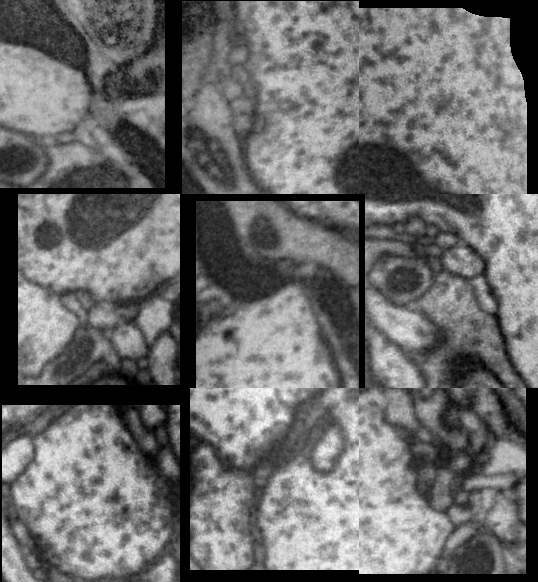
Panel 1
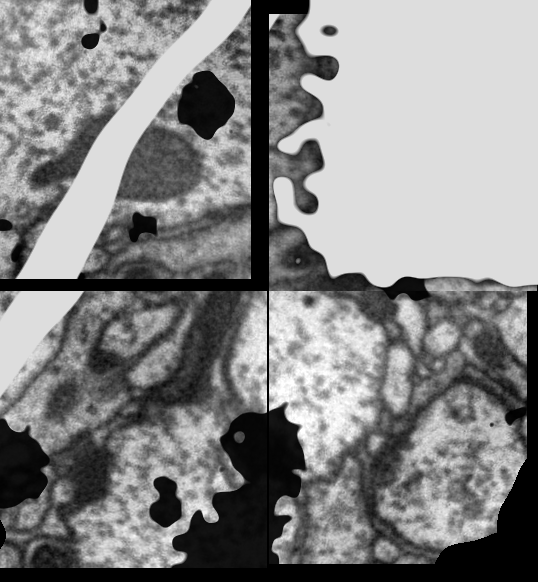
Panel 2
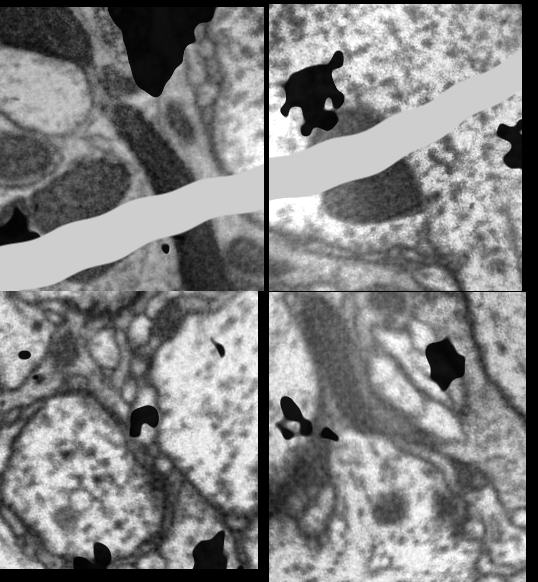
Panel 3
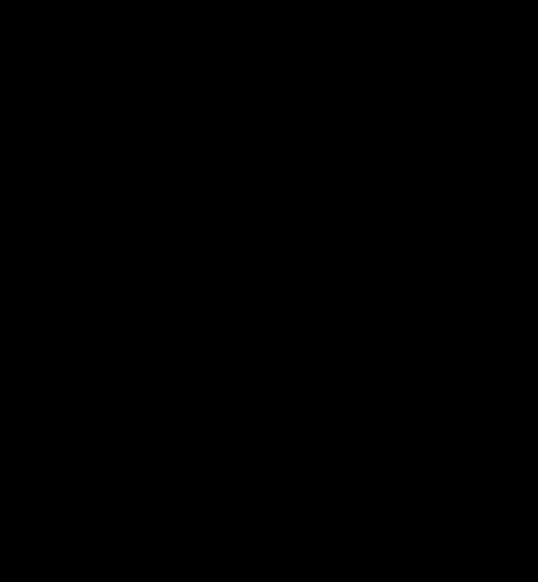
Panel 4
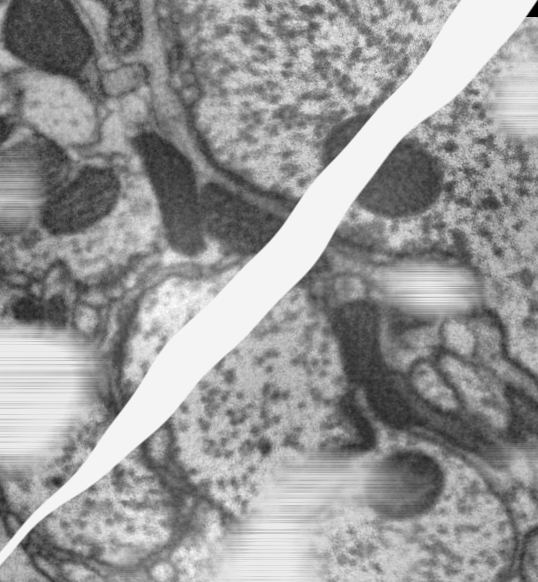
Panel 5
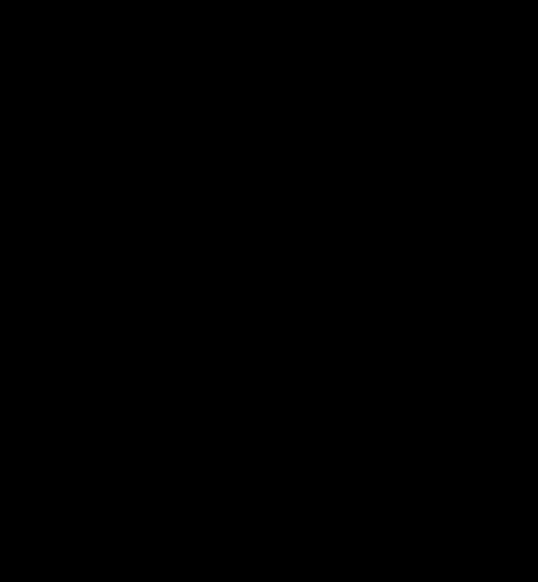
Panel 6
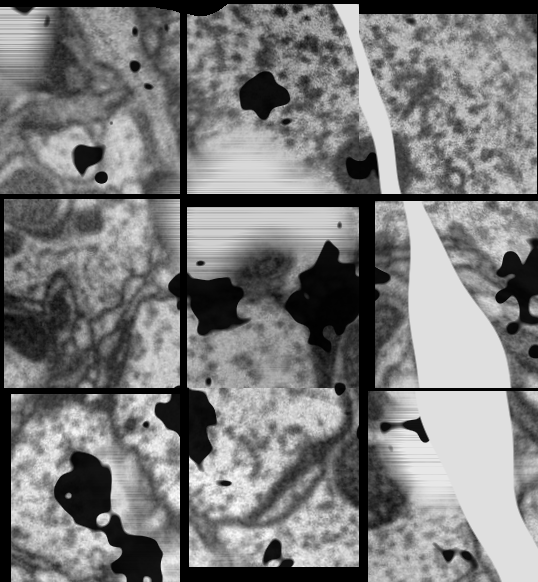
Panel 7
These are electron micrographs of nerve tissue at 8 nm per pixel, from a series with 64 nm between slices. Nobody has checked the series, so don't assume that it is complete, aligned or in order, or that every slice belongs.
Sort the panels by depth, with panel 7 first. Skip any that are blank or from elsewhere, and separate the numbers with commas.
7, 5, 3, 2, 1

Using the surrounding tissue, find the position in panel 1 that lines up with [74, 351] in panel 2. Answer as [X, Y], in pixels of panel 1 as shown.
[484, 356]

